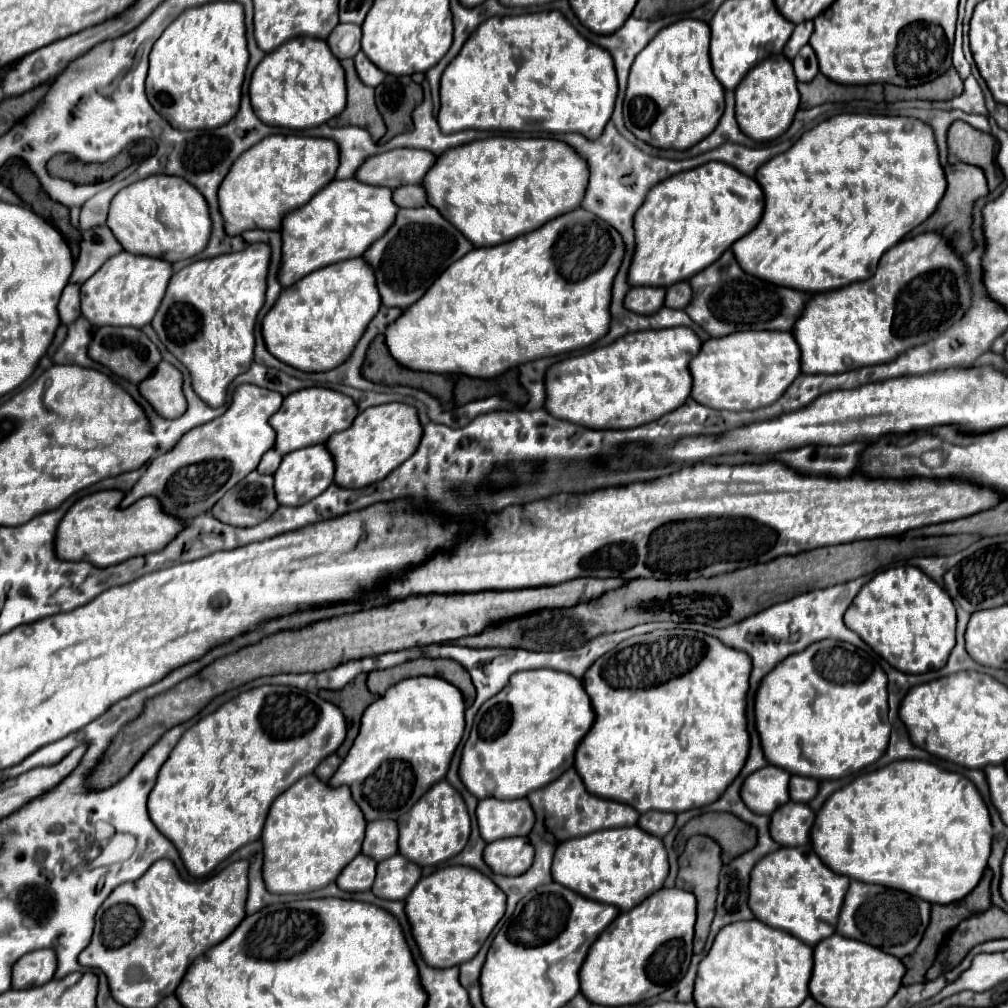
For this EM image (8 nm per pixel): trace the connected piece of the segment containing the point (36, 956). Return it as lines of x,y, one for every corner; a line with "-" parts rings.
50,949
32,951
26,957
18,959
12,969
12,987
30,989
48,983
56,971
56,955

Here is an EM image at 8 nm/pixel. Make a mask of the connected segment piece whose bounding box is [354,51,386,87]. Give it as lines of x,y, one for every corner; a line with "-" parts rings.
362,51
354,57
354,61
356,61
356,71
358,71
358,77
362,79
362,83
366,83
370,87
378,87
384,81
386,73
382,69
378,69

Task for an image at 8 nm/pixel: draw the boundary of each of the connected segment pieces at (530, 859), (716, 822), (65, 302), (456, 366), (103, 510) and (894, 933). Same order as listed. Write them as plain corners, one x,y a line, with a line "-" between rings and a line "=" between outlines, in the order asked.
508,837
490,843
484,851
484,861
502,875
526,873
534,863
534,847
528,837
=
704,813
690,819
678,833
676,843
678,847
686,843
692,835
708,835
722,847
722,861
730,863
738,855
750,851
758,841
758,831
738,819
732,813
=
70,283
62,293
62,299
58,303
58,313
64,325
70,325
80,317
80,287
82,287
80,283
=
586,209
552,219
538,231
494,247
476,247
452,263
418,303
408,307
386,329
390,355
404,367
430,373
464,373
492,379
522,363
584,349
610,329
612,283
624,261
622,235
=
96,491
78,499
56,531
56,555
64,561
88,561
96,567
110,567
126,559
162,551
172,539
176,539
182,529
188,527
182,519
172,519
172,515
162,515
158,499
140,499
138,503
122,509
122,491
=
850,881
850,889
846,893
840,919
836,925
836,933
862,943
870,943
884,953
906,957
914,953
916,947
920,945
920,939
928,923
930,923
930,903
926,903
924,899
882,885

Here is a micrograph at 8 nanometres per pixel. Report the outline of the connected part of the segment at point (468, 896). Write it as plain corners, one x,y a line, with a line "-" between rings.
466,865
436,869
428,877
422,877
406,897
406,915
424,961
430,967
442,969
470,961
480,951
496,923
504,917
504,911
506,895
502,895
502,889
478,869

